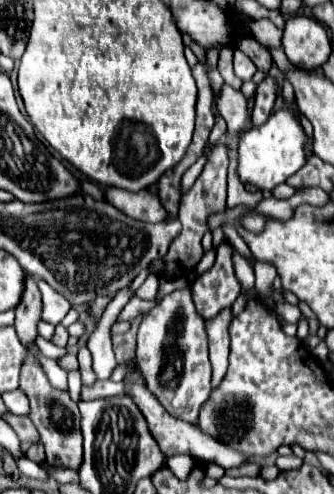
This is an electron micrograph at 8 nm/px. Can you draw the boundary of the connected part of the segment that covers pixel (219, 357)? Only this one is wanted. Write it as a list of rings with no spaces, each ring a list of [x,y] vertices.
[[[223,309],[219,315],[215,315],[215,319],[207,319],[205,327],[207,327],[207,337],[209,337],[209,359],[213,365],[213,381],[211,387],[215,389],[225,371],[227,371],[227,355],[229,355],[229,327],[231,321],[231,309]]]

